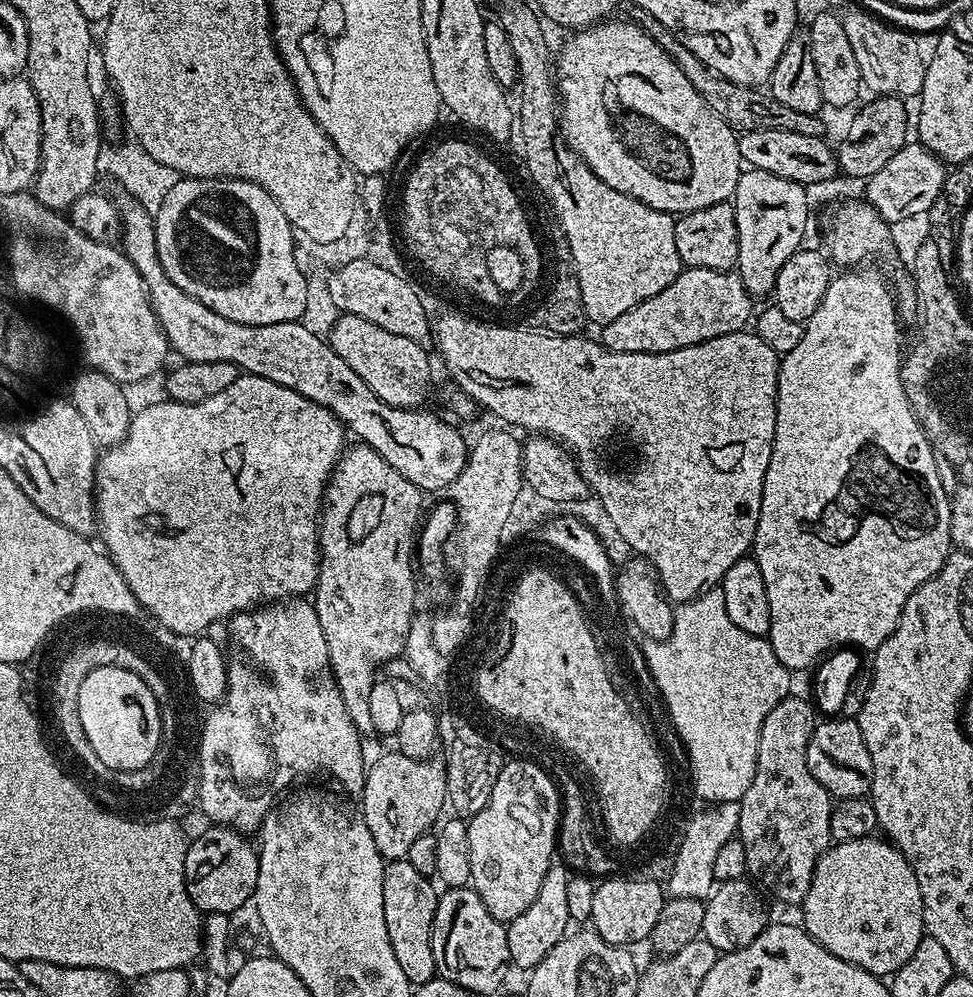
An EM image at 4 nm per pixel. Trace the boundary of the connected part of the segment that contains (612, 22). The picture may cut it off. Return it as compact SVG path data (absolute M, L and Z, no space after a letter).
M609 18L592 25L591 28L577 31L573 35L576 37L566 41L564 49L560 52L560 70L558 66L558 100L562 105L558 112L560 135L584 159L586 166L590 166L590 170L594 170L594 174L598 174L598 178L602 178L602 182L606 182L606 186L614 186L614 190L618 190L622 194L630 194L630 198L638 198L638 202L659 212L683 214L731 201L735 197L738 178L742 171L740 142L737 133L733 132L731 126L722 118L718 118L718 114L714 114L714 110L710 110L710 106L702 98L702 94L698 94L698 90L694 90L690 78L686 78L686 74L682 74L682 70L668 55L668 51L659 44L655 35L647 36L638 25L627 24L624 20L616 19Z

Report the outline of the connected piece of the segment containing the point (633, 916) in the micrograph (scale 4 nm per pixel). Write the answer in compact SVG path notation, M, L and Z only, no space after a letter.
M604 878L596 884L594 890L594 910L590 921L591 927L606 942L621 946L633 946L641 940L647 941L654 930L654 921L662 910L666 899L665 890L658 882L646 882L629 878L616 880Z

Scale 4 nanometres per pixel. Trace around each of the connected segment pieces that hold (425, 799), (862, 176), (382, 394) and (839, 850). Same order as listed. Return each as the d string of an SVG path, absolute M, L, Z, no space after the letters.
M399 750L391 751L378 757L373 764L371 761L364 778L364 791L359 797L360 804L364 807L362 815L366 826L370 834L374 834L374 846L378 846L378 850L388 862L407 857L414 838L429 831L441 819L440 811L446 808L448 799L448 770L441 761L439 764L439 759L415 760L406 758L406 754Z
M877 95L848 124L848 133L844 136L840 148L835 149L836 160L840 164L843 175L853 176L859 182L867 181L868 177L878 174L902 145L910 140L910 116L904 109L905 101L899 96Z
M343 314L335 318L336 325L326 332L326 339L342 362L346 362L382 402L395 408L420 408L432 380L432 364L424 353L427 352L425 345L410 342L410 338L402 338L402 334L390 334L390 330L382 330L382 326L366 322L366 318Z
M875 835L858 838L850 842L836 842L820 855L814 866L810 890L802 905L804 931L821 944L834 958L850 962L862 970L881 978L891 977L918 950L918 942L926 934L922 914L922 894L918 890L918 878L898 851L895 844Z

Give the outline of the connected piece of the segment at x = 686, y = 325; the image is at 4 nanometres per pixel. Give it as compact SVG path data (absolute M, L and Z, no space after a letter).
M684 268L678 274L678 278L674 278L674 282L666 286L666 290L638 302L638 306L626 310L626 314L618 314L618 318L603 325L599 329L598 339L605 348L622 354L638 354L639 352L662 354L670 350L682 350L686 346L701 344L710 338L741 331L747 325L744 323L747 320L749 323L753 315L752 304L754 304L753 297L748 295L746 286L735 271L719 272L709 268Z

